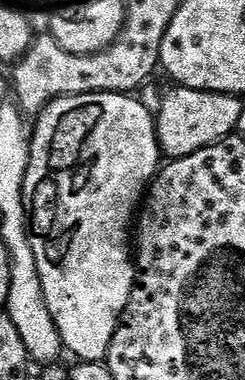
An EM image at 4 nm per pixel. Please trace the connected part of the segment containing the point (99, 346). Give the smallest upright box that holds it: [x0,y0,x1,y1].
[24,95,162,362]

